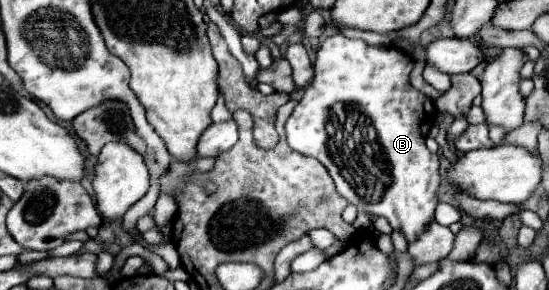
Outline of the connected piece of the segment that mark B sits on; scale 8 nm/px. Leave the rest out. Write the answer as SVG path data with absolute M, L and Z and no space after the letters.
M334 34L318 48L314 78L286 122L292 150L320 160L334 178L336 190L350 204L366 214L384 216L390 226L404 232L408 240L414 240L414 236L418 236L434 218L438 204L436 190L442 182L440 158L424 144L438 110L434 100L410 86L408 76L412 68L414 60L396 46L370 46L364 40L350 40L342 34Z

